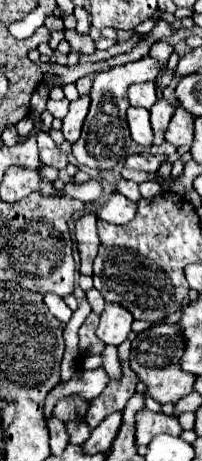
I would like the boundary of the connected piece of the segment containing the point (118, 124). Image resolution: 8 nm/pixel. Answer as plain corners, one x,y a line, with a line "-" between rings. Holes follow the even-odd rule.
142,57
138,61
132,61
132,63
102,71
94,77
92,91
90,91
92,105
90,105
90,111
86,115
82,135
72,145
72,155
78,159
80,165
86,165
94,171
112,171
116,167
116,173
118,173
122,169
122,163
128,157
128,147
132,143
132,137
128,135
128,123
124,119
126,109
130,105
126,91
132,83
156,81
160,71
162,71
162,65
158,63
158,59
-
116,109
118,109
120,115
116,115

